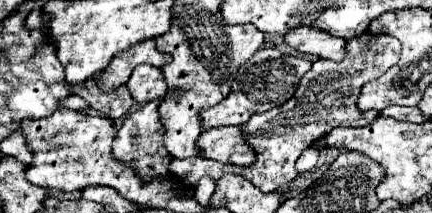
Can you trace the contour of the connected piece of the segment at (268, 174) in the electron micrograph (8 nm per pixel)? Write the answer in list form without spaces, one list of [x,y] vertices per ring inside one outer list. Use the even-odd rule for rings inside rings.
[[[365,31],[363,35],[367,35],[367,65],[363,55],[355,57],[351,53],[339,63],[317,59],[313,61],[309,73],[303,75],[295,95],[287,103],[267,113],[255,115],[251,117],[251,121],[247,121],[243,133],[247,135],[247,141],[251,141],[251,147],[257,153],[257,163],[253,165],[253,169],[247,169],[247,175],[243,177],[249,179],[255,187],[259,187],[265,193],[283,189],[291,179],[297,177],[297,157],[303,149],[311,147],[315,139],[327,135],[335,127],[365,127],[379,115],[377,111],[359,111],[357,97],[365,83],[377,79],[383,71],[387,71],[399,61],[401,43],[397,37],[387,33],[369,35],[369,31]]]

